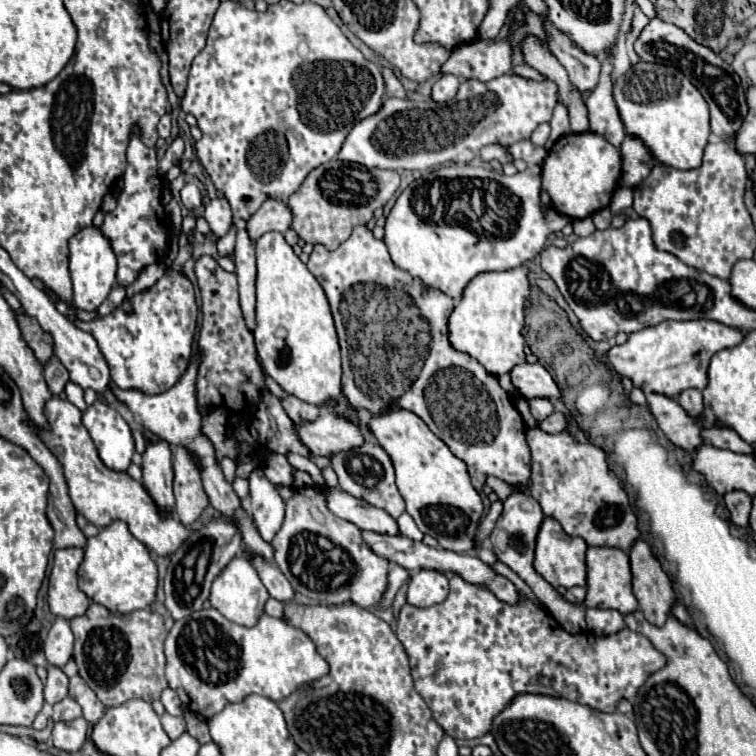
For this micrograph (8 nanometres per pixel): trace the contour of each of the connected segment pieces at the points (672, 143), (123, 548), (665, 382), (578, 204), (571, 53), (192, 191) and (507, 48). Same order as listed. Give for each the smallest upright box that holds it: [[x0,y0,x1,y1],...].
[[612,63,710,169],[78,521,158,613],[608,319,746,397],[542,133,622,219],[544,21,600,91],[180,183,202,211],[440,35,512,81]]

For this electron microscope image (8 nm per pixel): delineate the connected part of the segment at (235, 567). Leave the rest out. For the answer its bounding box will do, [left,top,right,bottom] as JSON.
[210,557,270,627]

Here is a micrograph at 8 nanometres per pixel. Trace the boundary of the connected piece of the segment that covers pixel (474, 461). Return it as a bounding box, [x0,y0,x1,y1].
[308,225,530,491]

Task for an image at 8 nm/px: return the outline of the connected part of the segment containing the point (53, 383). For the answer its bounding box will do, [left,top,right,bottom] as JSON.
[44,357,68,397]

